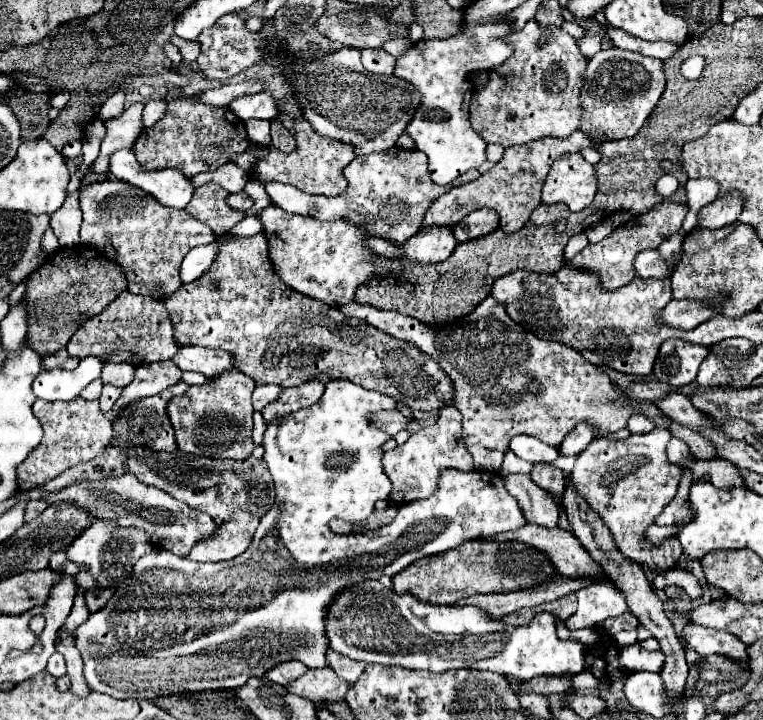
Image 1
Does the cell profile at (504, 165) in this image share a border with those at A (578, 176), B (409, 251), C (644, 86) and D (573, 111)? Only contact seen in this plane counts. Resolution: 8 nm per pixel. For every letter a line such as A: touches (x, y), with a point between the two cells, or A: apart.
A: touches (550, 169)
B: touches (437, 227)
C: touches (588, 136)
D: touches (541, 138)

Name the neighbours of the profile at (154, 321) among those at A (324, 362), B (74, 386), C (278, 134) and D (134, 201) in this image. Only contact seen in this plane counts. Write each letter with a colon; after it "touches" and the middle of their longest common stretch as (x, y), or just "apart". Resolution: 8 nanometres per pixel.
A: touches (171, 323)
B: touches (93, 356)
C: apart
D: touches (144, 296)

